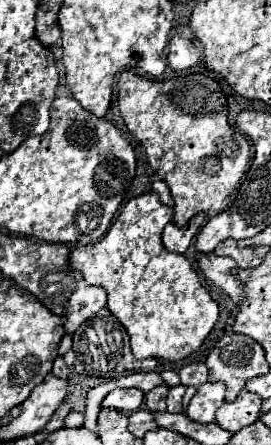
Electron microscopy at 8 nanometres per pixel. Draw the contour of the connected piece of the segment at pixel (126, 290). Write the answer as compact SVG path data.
M157 193L139 195L121 209L121 213L117 215L111 229L103 235L101 241L93 245L77 245L69 255L71 267L81 271L87 283L99 285L107 291L109 295L107 309L127 329L131 337L131 349L137 359L155 357L165 361L181 361L201 347L203 339L209 335L209 331L219 319L217 303L203 289L187 257L167 251L161 243L161 233L171 219L173 219L173 209L169 205L163 205Z

